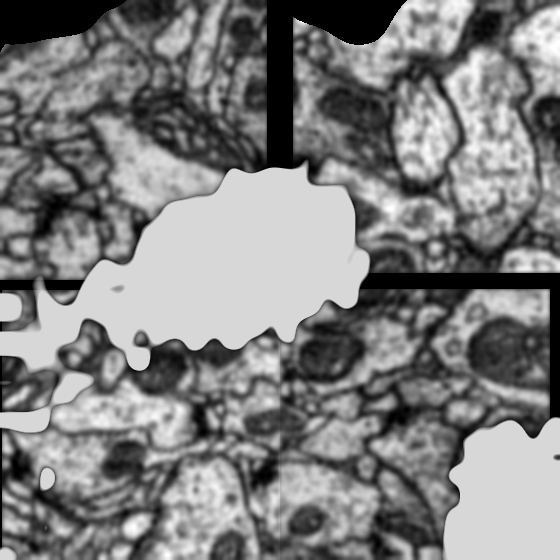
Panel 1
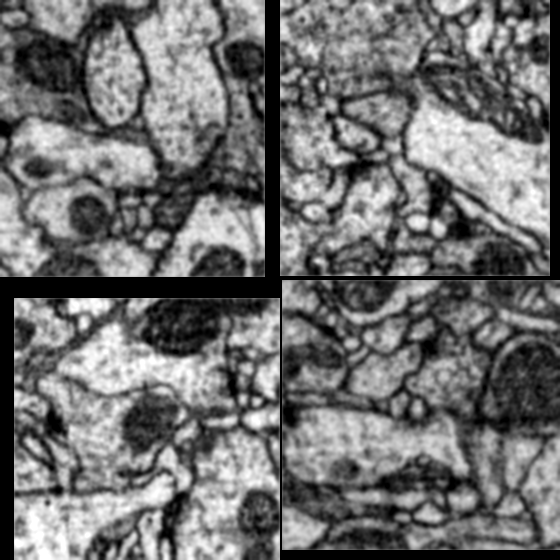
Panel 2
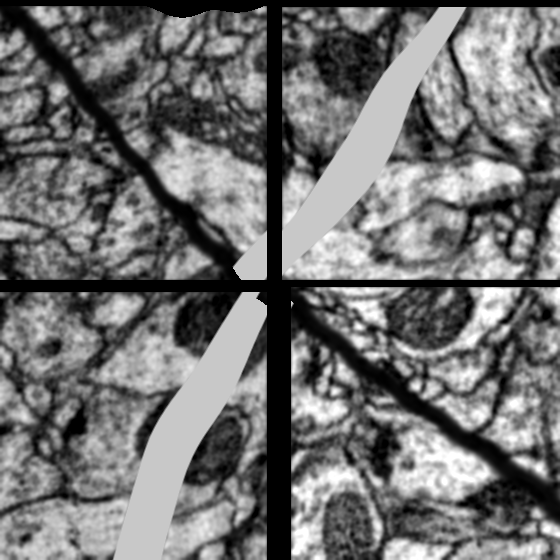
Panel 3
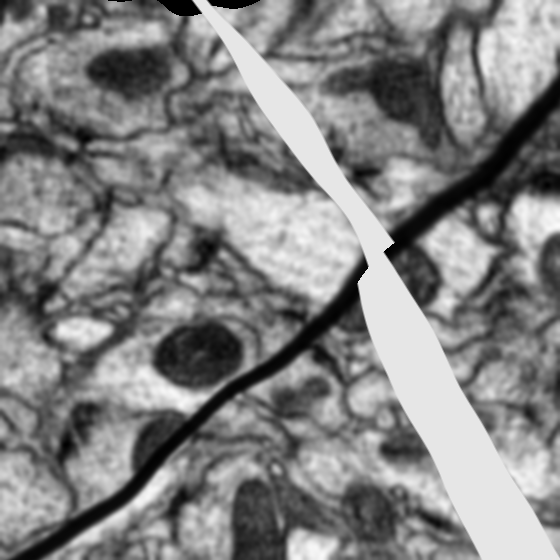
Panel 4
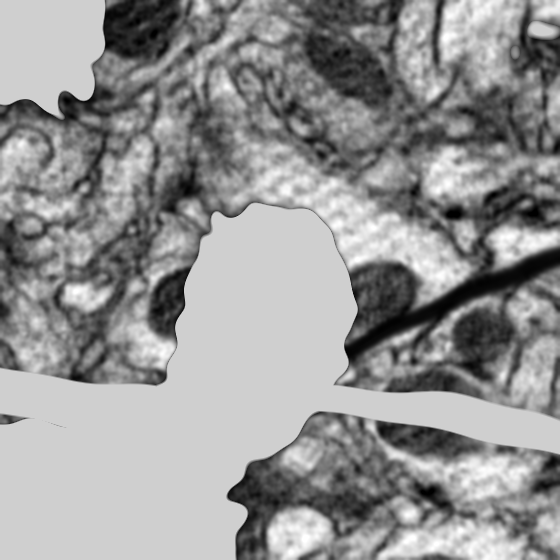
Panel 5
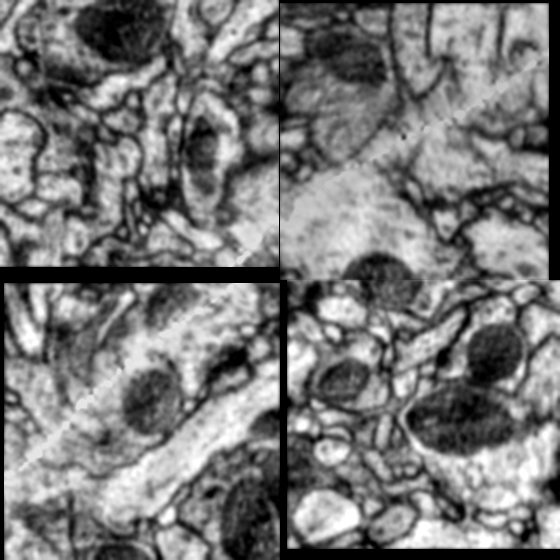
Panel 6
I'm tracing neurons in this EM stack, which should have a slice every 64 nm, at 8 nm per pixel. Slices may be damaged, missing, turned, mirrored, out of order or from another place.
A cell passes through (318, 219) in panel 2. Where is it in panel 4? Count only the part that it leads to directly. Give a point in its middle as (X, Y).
(55, 270)

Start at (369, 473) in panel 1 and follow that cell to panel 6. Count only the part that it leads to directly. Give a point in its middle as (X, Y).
(405, 385)

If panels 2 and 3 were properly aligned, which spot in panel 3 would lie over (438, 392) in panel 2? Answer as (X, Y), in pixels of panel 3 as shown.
(511, 441)

